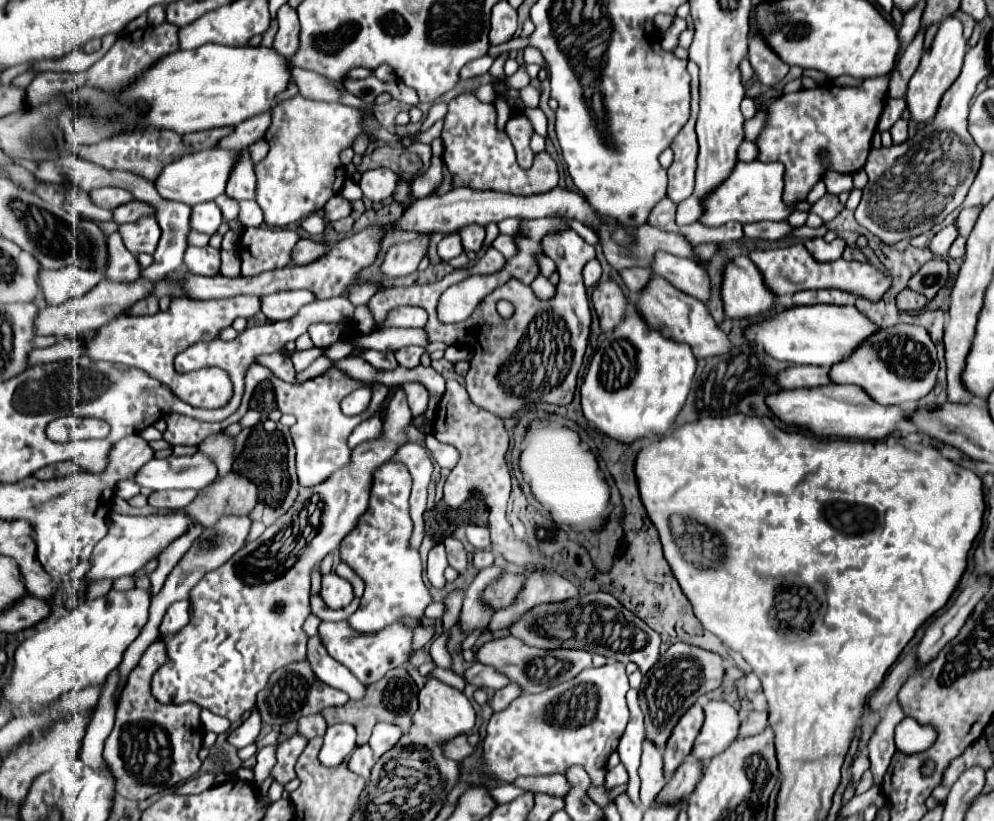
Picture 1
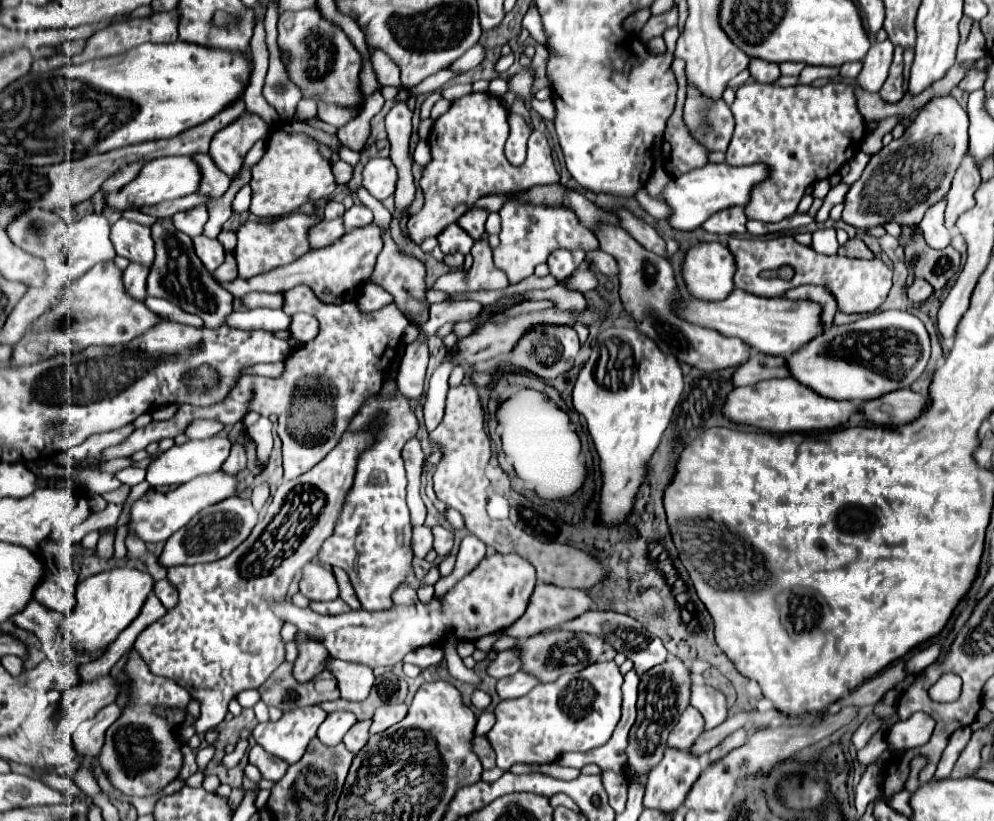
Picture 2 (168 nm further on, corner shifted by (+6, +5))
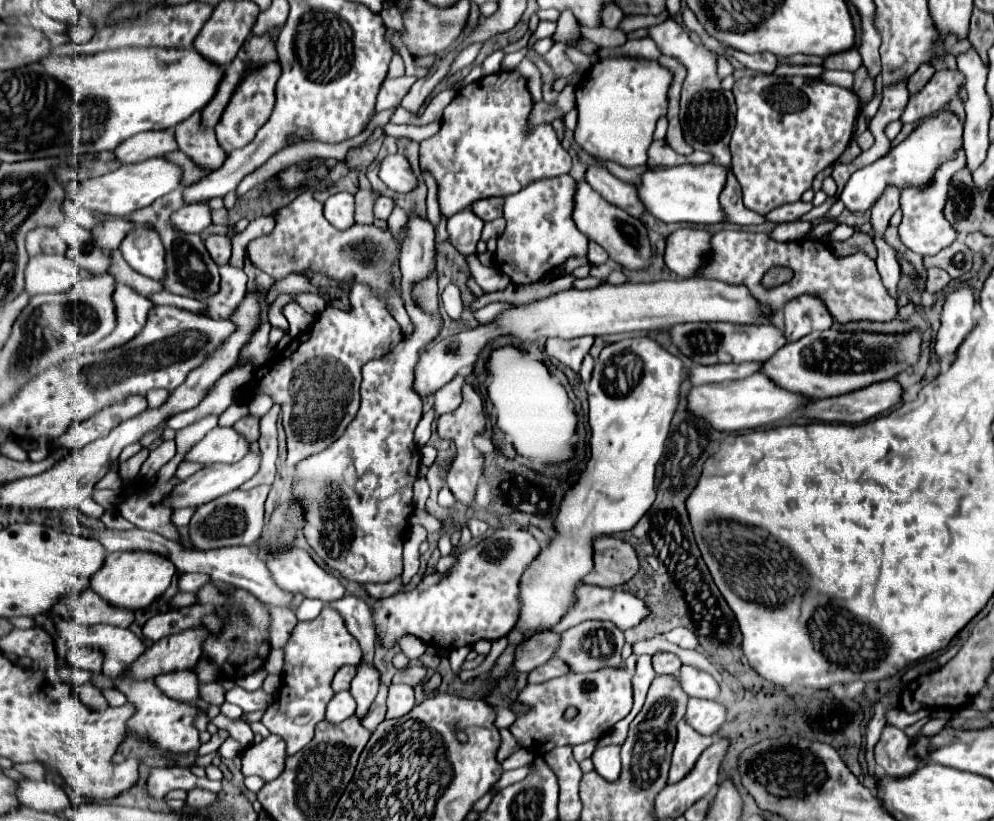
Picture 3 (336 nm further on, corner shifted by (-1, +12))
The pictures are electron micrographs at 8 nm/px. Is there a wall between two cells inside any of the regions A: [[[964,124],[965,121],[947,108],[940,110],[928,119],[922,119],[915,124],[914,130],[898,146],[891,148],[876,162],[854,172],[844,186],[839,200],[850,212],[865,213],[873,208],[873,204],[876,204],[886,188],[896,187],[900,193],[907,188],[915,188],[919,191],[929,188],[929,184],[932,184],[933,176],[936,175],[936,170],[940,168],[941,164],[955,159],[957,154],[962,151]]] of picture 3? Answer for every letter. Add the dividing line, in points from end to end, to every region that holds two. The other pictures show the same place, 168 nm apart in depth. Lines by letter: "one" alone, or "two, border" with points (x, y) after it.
A: one

